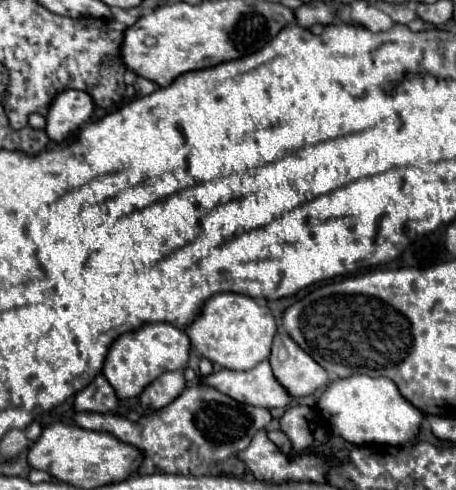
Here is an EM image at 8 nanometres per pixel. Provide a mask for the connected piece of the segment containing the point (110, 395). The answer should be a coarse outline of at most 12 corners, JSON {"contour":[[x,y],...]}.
{"contour":[[103,374],[75,396],[77,412],[109,414],[119,398]]}

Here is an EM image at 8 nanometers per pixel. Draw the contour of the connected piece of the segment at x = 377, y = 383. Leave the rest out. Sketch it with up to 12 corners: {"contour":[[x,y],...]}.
{"contour":[[339,378],[317,408],[351,444],[411,442],[425,414],[389,378]]}

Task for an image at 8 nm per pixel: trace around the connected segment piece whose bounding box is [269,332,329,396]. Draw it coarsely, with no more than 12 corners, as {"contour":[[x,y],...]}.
{"contour":[[285,332],[269,362],[291,396],[329,384],[321,368]]}

